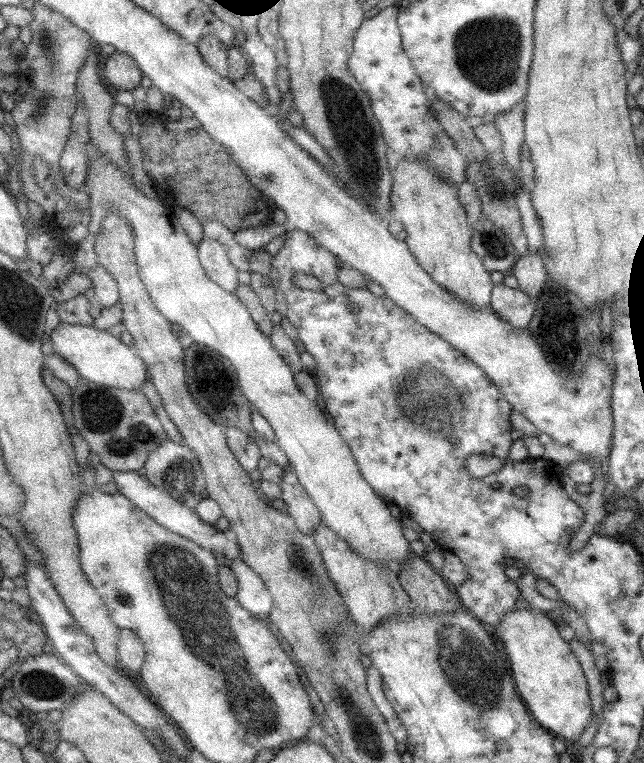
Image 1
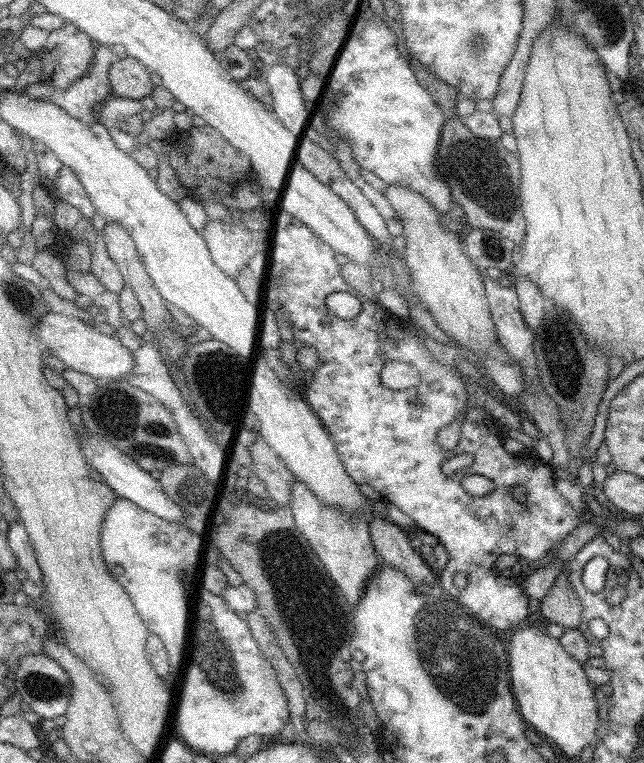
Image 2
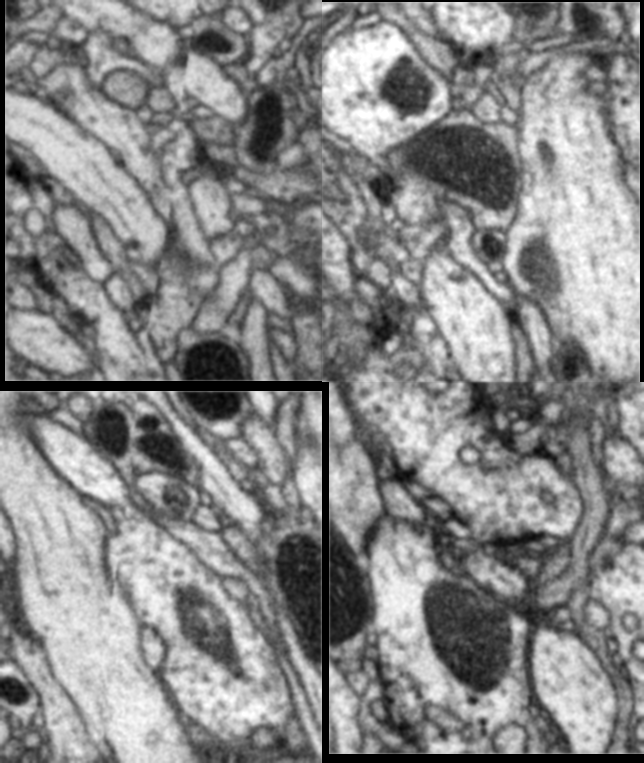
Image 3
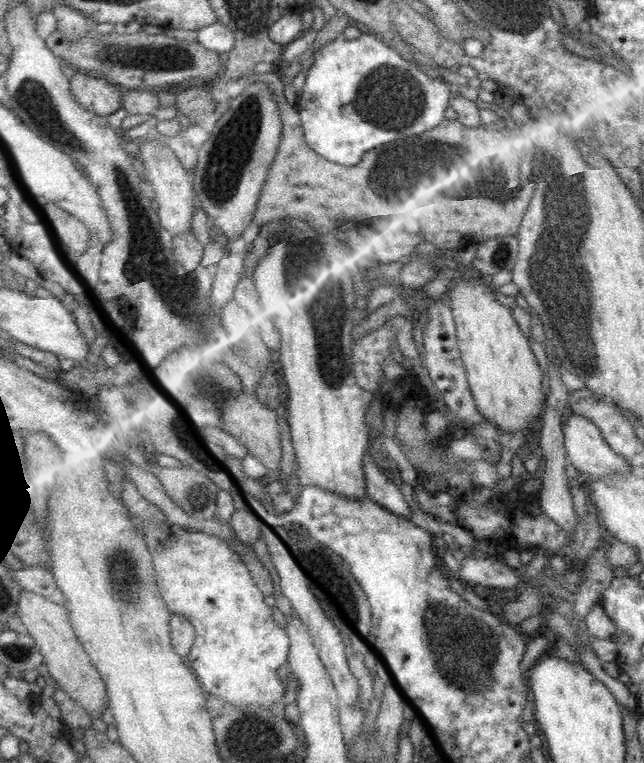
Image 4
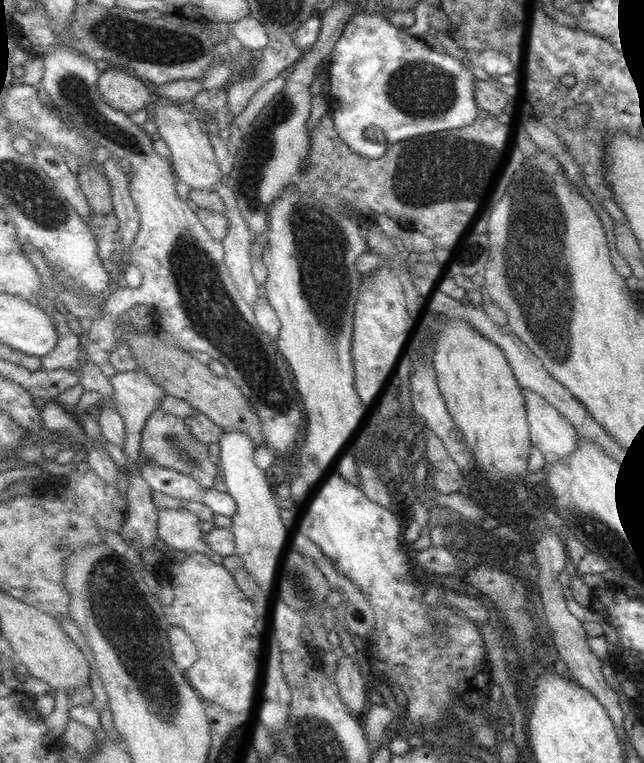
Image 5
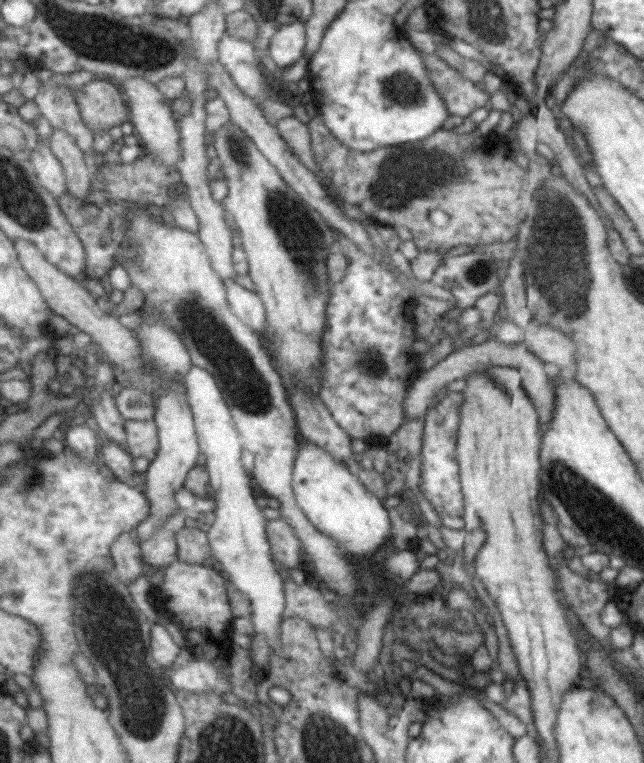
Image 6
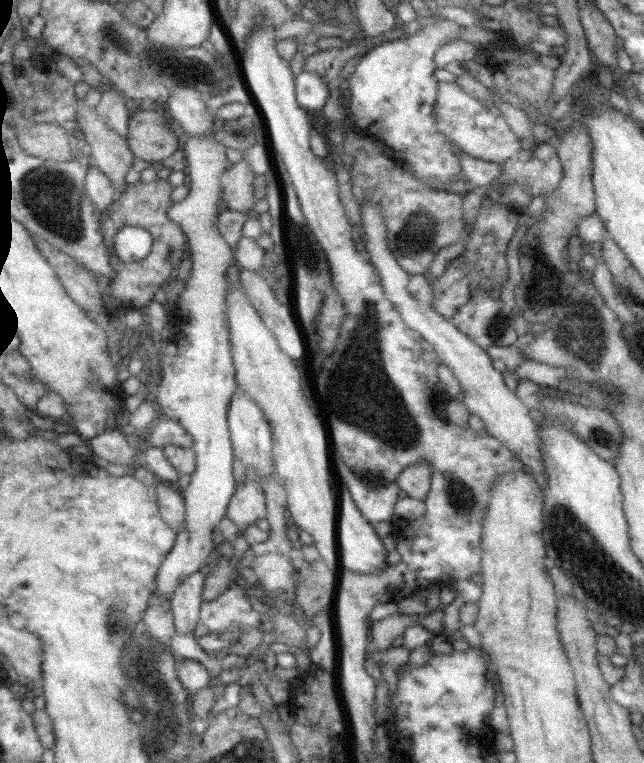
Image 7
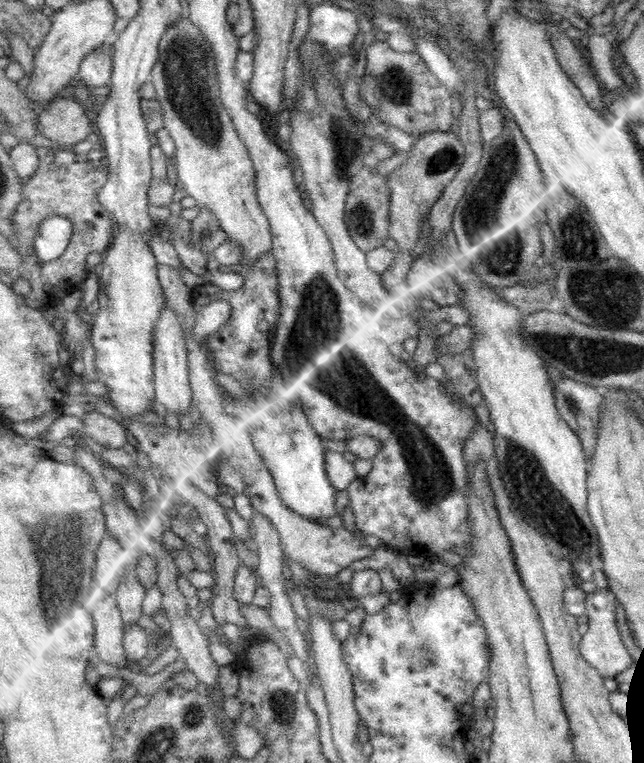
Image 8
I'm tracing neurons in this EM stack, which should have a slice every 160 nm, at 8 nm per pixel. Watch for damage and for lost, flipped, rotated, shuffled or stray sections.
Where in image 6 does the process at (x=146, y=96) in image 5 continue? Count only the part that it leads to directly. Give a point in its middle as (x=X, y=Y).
(x=103, y=106)

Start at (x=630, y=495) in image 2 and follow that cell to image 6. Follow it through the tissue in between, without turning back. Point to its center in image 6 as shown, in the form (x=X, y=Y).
(x=528, y=371)

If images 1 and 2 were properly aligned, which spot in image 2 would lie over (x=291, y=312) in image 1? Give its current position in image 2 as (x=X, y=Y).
(x=274, y=307)

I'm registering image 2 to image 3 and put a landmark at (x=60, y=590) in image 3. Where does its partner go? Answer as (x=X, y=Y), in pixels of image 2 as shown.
(x=74, y=575)

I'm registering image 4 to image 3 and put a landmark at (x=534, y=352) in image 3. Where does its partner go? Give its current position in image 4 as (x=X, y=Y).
(x=549, y=357)

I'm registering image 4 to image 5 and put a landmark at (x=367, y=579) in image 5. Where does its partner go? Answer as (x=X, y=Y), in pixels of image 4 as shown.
(x=389, y=585)

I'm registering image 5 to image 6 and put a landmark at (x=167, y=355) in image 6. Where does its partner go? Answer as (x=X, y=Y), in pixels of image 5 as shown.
(x=181, y=350)

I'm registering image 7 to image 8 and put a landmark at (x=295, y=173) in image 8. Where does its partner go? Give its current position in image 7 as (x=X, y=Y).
(x=344, y=202)

